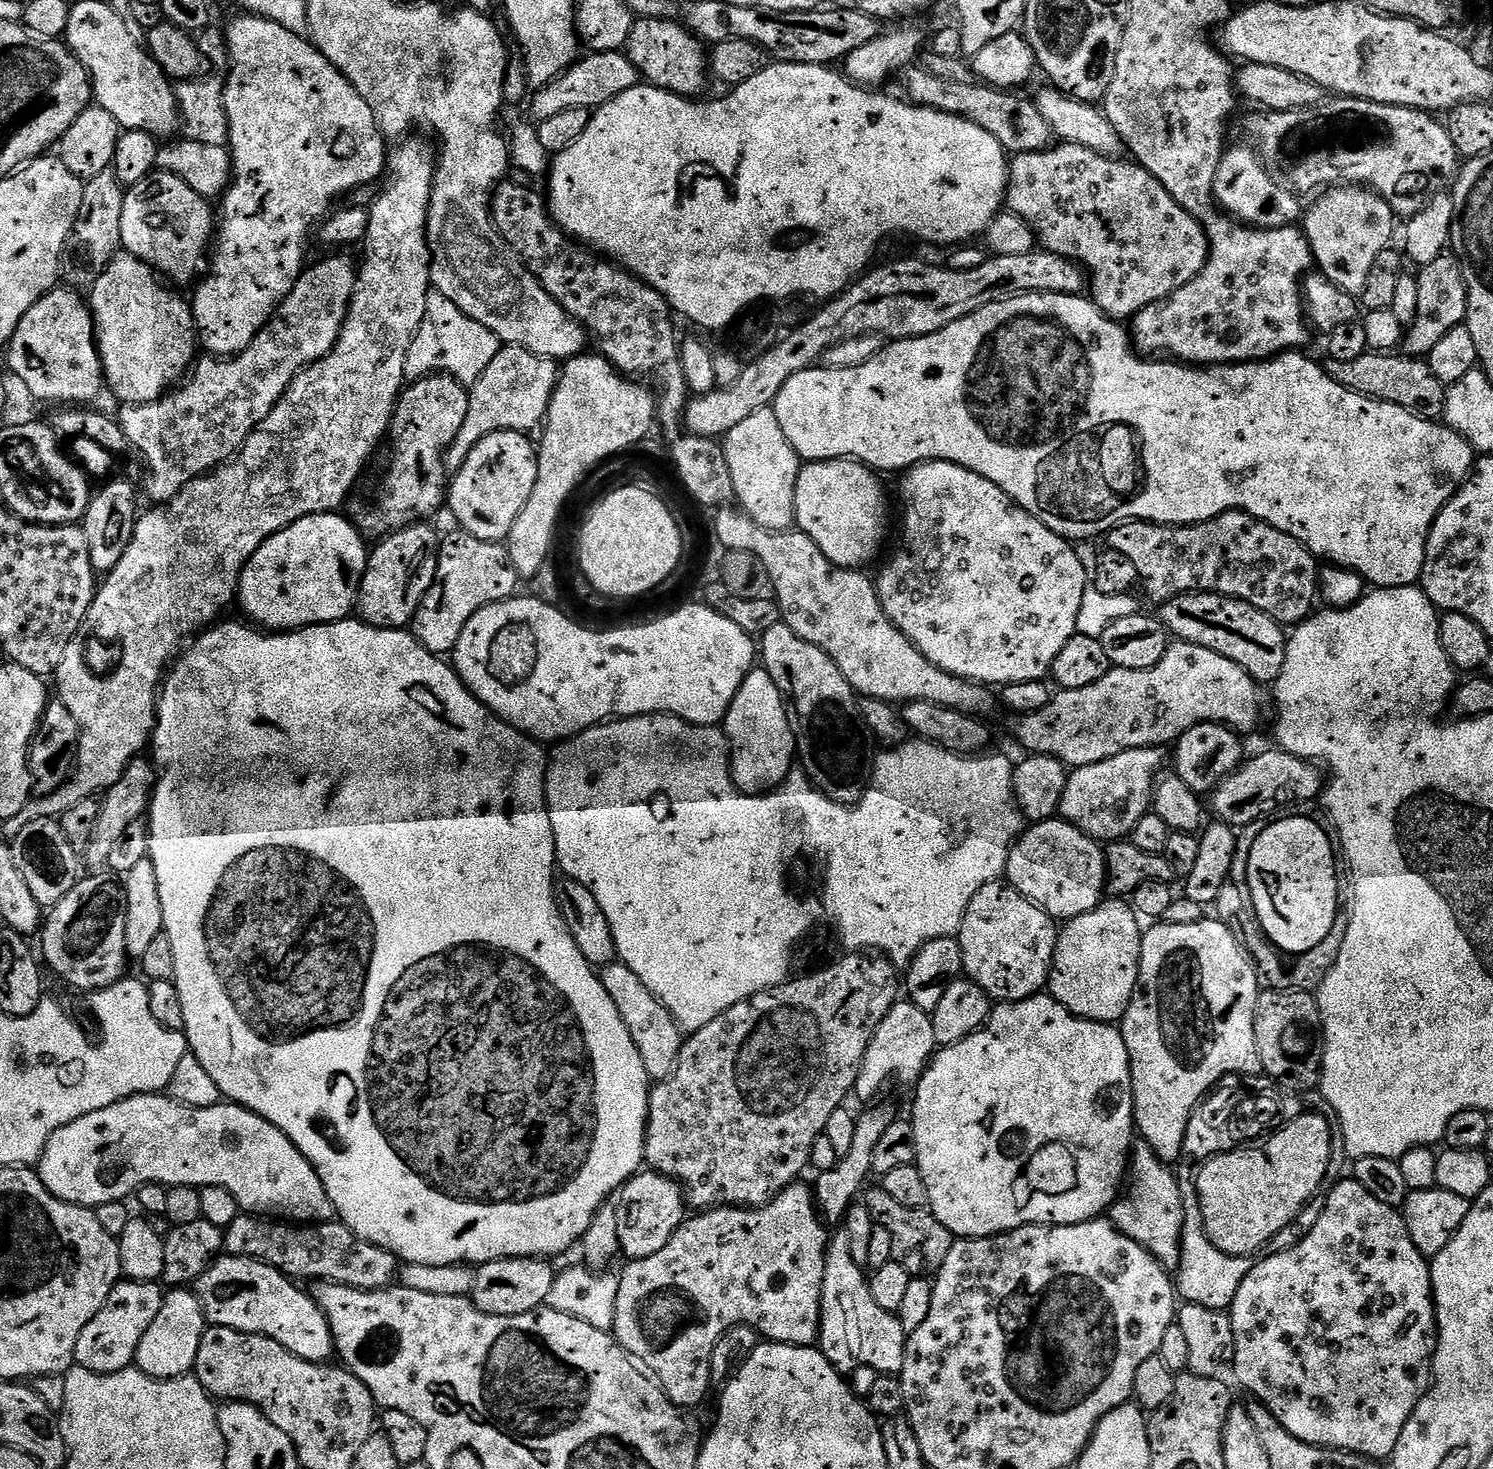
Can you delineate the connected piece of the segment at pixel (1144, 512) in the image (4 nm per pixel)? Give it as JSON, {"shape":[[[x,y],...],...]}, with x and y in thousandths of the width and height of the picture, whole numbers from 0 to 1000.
{"shape":[[[688,199],[679,203],[674,203],[671,206],[666,206],[663,208],[658,208],[658,211],[652,211],[652,214],[647,214],[647,216],[644,216],[642,219],[636,219],[636,222],[634,222],[626,227],[593,233],[589,240],[585,241],[585,244],[583,244],[583,246],[577,246],[577,249],[572,249],[571,251],[545,249],[537,252],[537,255],[532,255],[532,257],[529,257],[529,260],[526,260],[526,263],[524,263],[524,265],[521,265],[518,280],[521,285],[521,290],[524,290],[524,295],[526,295],[526,301],[529,301],[529,304],[534,308],[537,314],[567,313],[570,312],[576,314],[577,316],[581,316],[582,319],[589,323],[593,323],[592,321],[601,321],[601,323],[603,323],[608,319],[612,319],[614,316],[620,316],[624,313],[633,313],[637,316],[644,317],[652,323],[658,323],[658,325],[666,328],[666,331],[668,331],[679,342],[685,344],[690,350],[695,351],[703,361],[706,361],[709,365],[712,365],[716,369],[729,369],[731,368],[731,365],[739,366],[744,359],[747,359],[749,357],[755,357],[756,354],[770,354],[772,357],[804,357],[810,353],[816,353],[819,349],[834,349],[851,358],[853,358],[856,361],[859,361],[859,364],[864,364],[869,369],[874,370],[878,374],[879,378],[885,382],[896,387],[907,388],[920,401],[945,400],[950,398],[951,391],[954,387],[954,381],[955,380],[956,364],[959,360],[959,357],[963,353],[965,347],[971,342],[971,339],[974,339],[974,336],[986,323],[987,306],[982,298],[977,297],[973,291],[970,291],[967,287],[954,286],[954,284],[948,283],[947,281],[943,280],[939,276],[934,276],[925,272],[918,272],[912,268],[905,267],[899,263],[896,263],[896,260],[894,260],[894,257],[891,257],[885,248],[883,251],[877,243],[873,242],[876,241],[871,238],[859,240],[857,242],[853,242],[851,245],[837,246],[835,248],[813,248],[799,250],[799,248],[792,246],[778,246],[774,244],[763,245],[760,242],[762,240],[760,239],[759,235],[757,233],[756,227],[755,229],[753,227],[753,223],[754,221],[752,220],[743,218],[739,211],[728,201],[715,201],[714,200],[706,200],[705,199]]]}

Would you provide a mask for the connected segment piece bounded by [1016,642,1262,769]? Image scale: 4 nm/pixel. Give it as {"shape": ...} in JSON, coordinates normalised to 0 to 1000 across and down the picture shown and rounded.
{"shape":[[[785,437],[783,438],[781,445],[778,448],[778,451],[776,451],[776,453],[770,453],[768,456],[754,456],[754,455],[743,454],[742,458],[738,462],[735,462],[735,464],[733,464],[730,467],[725,467],[725,470],[708,470],[703,476],[702,479],[698,481],[698,483],[685,485],[681,489],[683,491],[681,493],[681,501],[683,503],[684,508],[687,509],[685,511],[687,513],[695,515],[708,515],[711,519],[715,521],[716,523],[724,523],[725,521],[735,520],[735,519],[741,519],[741,516],[746,516],[746,513],[752,513],[754,511],[777,509],[782,506],[782,507],[784,507],[790,503],[792,498],[797,497],[798,495],[804,492],[820,493],[831,500],[839,498],[844,493],[844,471],[845,471],[845,466],[842,466],[841,462],[835,456],[832,456],[832,453],[829,453],[829,451],[824,451],[824,448],[818,448],[818,445],[813,445],[813,442],[808,442],[808,440]]]}

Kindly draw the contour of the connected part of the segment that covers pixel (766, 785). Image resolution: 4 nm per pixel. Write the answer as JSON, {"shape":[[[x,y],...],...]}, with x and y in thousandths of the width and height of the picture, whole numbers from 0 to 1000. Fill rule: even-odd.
{"shape":[[[510,453],[504,454],[497,467],[494,467],[494,472],[492,472],[492,478],[489,478],[489,483],[484,489],[484,498],[488,502],[490,532],[500,542],[513,542],[519,539],[532,524],[534,513],[525,473]]]}

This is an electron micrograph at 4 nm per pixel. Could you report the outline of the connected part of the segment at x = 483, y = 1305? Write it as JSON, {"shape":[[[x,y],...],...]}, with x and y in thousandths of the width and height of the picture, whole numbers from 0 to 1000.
{"shape":[[[344,855],[339,858],[332,858],[331,859],[328,859],[328,860],[322,860],[321,862],[318,864],[317,866],[317,871],[316,873],[316,881],[315,884],[318,886],[320,889],[320,892],[323,892],[326,894],[328,894],[329,896],[349,896],[350,894],[352,894],[353,893],[358,893],[360,892],[365,887],[364,885],[366,884],[367,882],[370,880],[370,876],[373,876],[374,874],[374,866],[372,866],[371,864],[369,863],[368,858],[364,856],[357,856],[355,855]]]}

